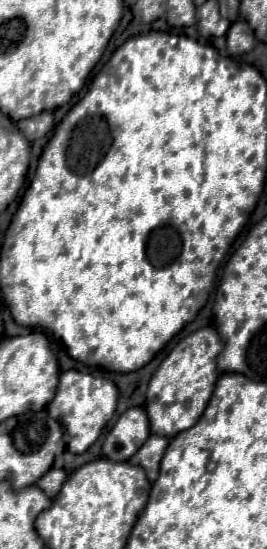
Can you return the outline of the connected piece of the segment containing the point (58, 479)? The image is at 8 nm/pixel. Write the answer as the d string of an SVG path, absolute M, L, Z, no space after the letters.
M49 469L49 471L37 481L37 487L41 487L47 497L55 497L55 495L61 491L65 479L67 479L67 473L65 473L63 469Z

